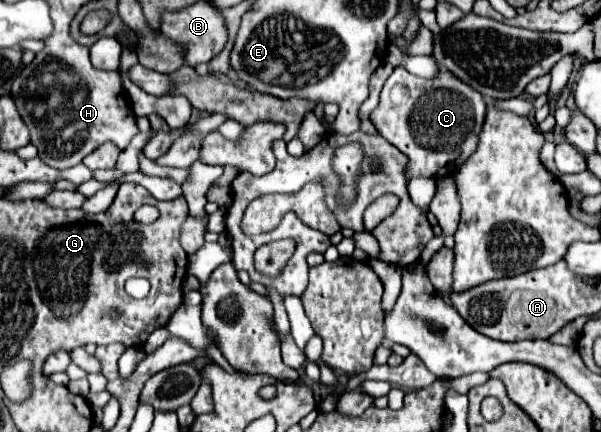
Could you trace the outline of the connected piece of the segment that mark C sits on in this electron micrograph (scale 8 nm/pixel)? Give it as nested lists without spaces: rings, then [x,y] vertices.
[[[405,68],[393,70],[381,90],[379,106],[371,112],[371,122],[379,134],[409,158],[413,176],[429,178],[455,174],[459,170],[477,146],[483,120],[485,102],[477,90],[449,72],[439,72],[435,80],[425,80],[409,74]]]

